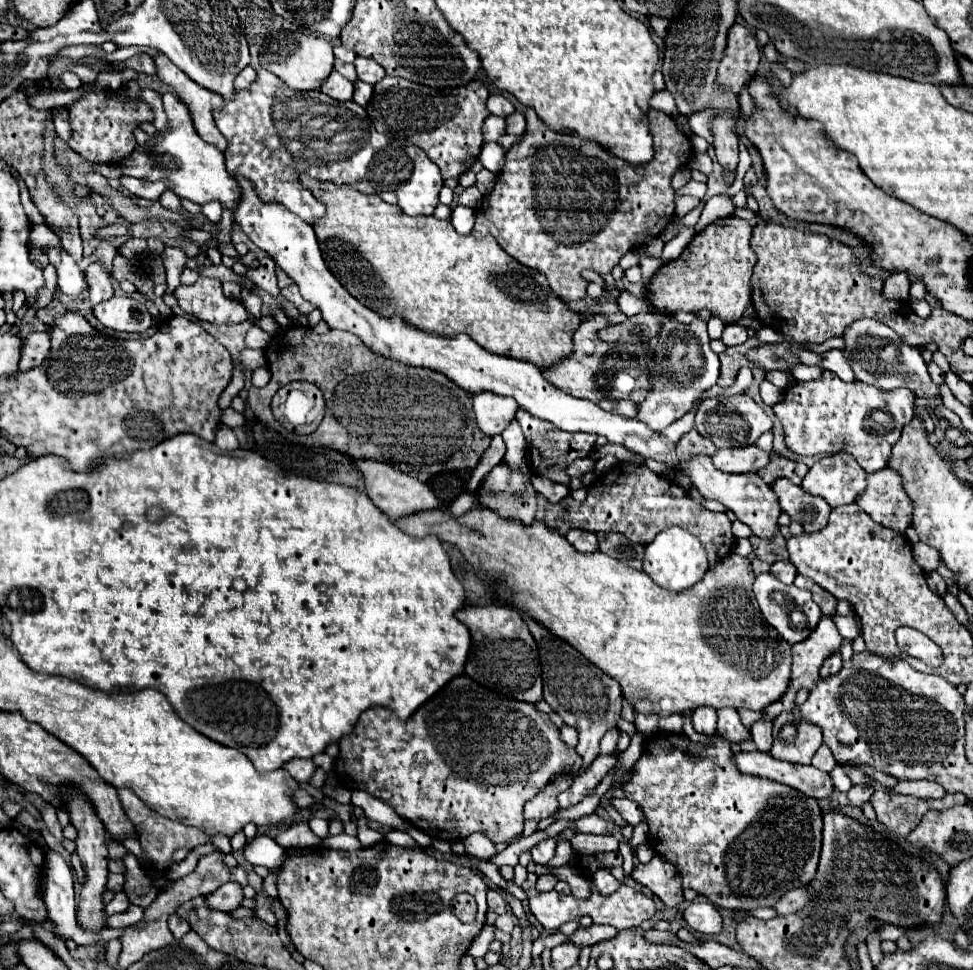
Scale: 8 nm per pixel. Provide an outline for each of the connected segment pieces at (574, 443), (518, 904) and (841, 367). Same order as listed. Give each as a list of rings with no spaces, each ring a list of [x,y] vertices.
[[[525,409],[517,411],[517,421],[519,421],[519,425],[523,429],[523,435],[525,435],[525,445],[527,445],[527,455],[529,455],[529,461],[531,461],[533,475],[539,475],[539,477],[551,479],[553,483],[561,483],[561,485],[569,487],[571,477],[567,475],[567,467],[575,459],[583,459],[583,457],[593,455],[597,437],[595,435],[587,435],[587,433],[567,433],[567,431],[561,431],[555,425],[551,425],[549,421],[533,417]]]
[[[505,891],[506,893],[506,901],[511,906],[514,915],[519,919],[519,921],[528,920],[528,916],[526,915],[522,902],[516,899],[511,893]]]
[[[831,349],[831,351],[825,355],[825,359],[821,361],[821,367],[837,373],[845,383],[857,381],[855,375],[853,375],[853,369],[849,367],[849,363],[845,363],[845,355],[841,355],[841,349]]]

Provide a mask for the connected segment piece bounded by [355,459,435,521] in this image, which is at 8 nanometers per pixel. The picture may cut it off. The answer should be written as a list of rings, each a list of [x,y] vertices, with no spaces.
[[[355,459],[355,461],[357,461],[359,471],[365,477],[365,493],[385,515],[389,515],[391,521],[397,521],[397,519],[403,519],[403,517],[425,511],[425,497],[435,497],[435,493],[425,483],[393,469],[391,465],[377,463],[377,461],[367,461],[367,459]]]

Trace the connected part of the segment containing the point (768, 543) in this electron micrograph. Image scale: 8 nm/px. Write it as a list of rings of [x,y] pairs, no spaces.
[[[777,533],[773,539],[761,539],[757,535],[751,535],[749,537],[751,545],[753,545],[753,551],[755,555],[761,559],[761,561],[767,561],[767,563],[775,563],[779,559],[787,559],[787,549],[785,549],[785,539],[781,537],[781,533]]]

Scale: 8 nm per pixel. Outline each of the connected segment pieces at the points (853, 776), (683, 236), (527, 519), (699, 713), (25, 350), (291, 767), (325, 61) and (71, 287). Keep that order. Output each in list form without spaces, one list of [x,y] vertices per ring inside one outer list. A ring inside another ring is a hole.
[[[843,765],[843,768],[845,769],[846,774],[849,776],[849,778],[852,781],[852,784],[854,785],[865,785],[870,784],[873,778],[866,775],[864,772],[862,772],[860,769],[856,768],[852,765]]]
[[[681,227],[679,229],[679,235],[675,239],[671,239],[669,243],[665,243],[665,249],[663,249],[661,259],[663,261],[669,261],[669,259],[675,259],[677,255],[681,255],[681,251],[685,251],[685,247],[691,243],[693,237],[695,237],[695,229]]]
[[[505,461],[495,465],[477,489],[477,501],[499,513],[503,519],[515,519],[531,525],[537,513],[539,493],[531,485],[531,477],[513,469]]]
[[[697,707],[691,715],[693,719],[693,729],[703,735],[713,735],[715,733],[715,723],[717,723],[717,713],[713,707]]]
[[[29,333],[25,337],[25,347],[21,347],[21,361],[19,361],[19,371],[33,369],[45,361],[45,355],[49,355],[49,333]]]
[[[293,759],[289,763],[285,763],[285,769],[291,773],[293,779],[297,779],[299,783],[307,783],[313,773],[317,771],[317,765],[311,759]]]
[[[279,31],[269,35],[269,39],[265,39],[259,59],[261,59],[261,65],[267,71],[275,73],[287,87],[297,91],[309,91],[309,89],[319,89],[321,83],[325,83],[325,79],[333,71],[335,55],[327,39],[303,35],[297,31]]]
[[[49,249],[45,251],[49,255],[49,261],[55,265],[59,275],[59,289],[69,297],[79,297],[87,291],[87,279],[85,271],[73,261],[71,255],[63,253],[61,249]]]

